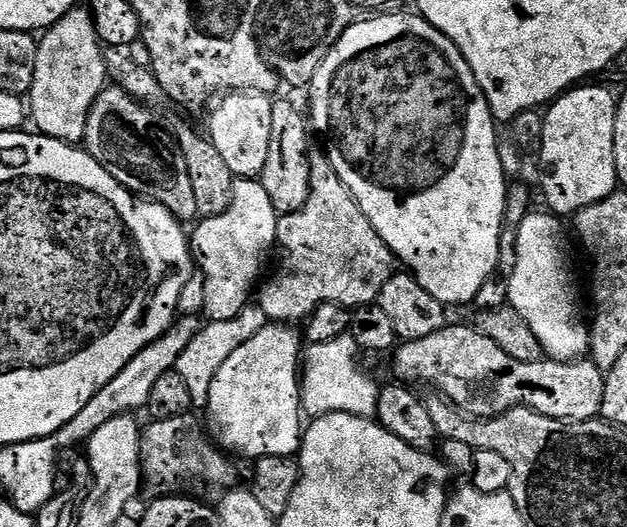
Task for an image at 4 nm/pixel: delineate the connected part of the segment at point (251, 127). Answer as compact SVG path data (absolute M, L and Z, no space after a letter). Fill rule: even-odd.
M237 91L226 96L221 103L209 121L209 140L215 151L223 155L227 167L231 167L234 178L260 178L263 167L267 167L267 151L271 148L273 101L263 93Z

